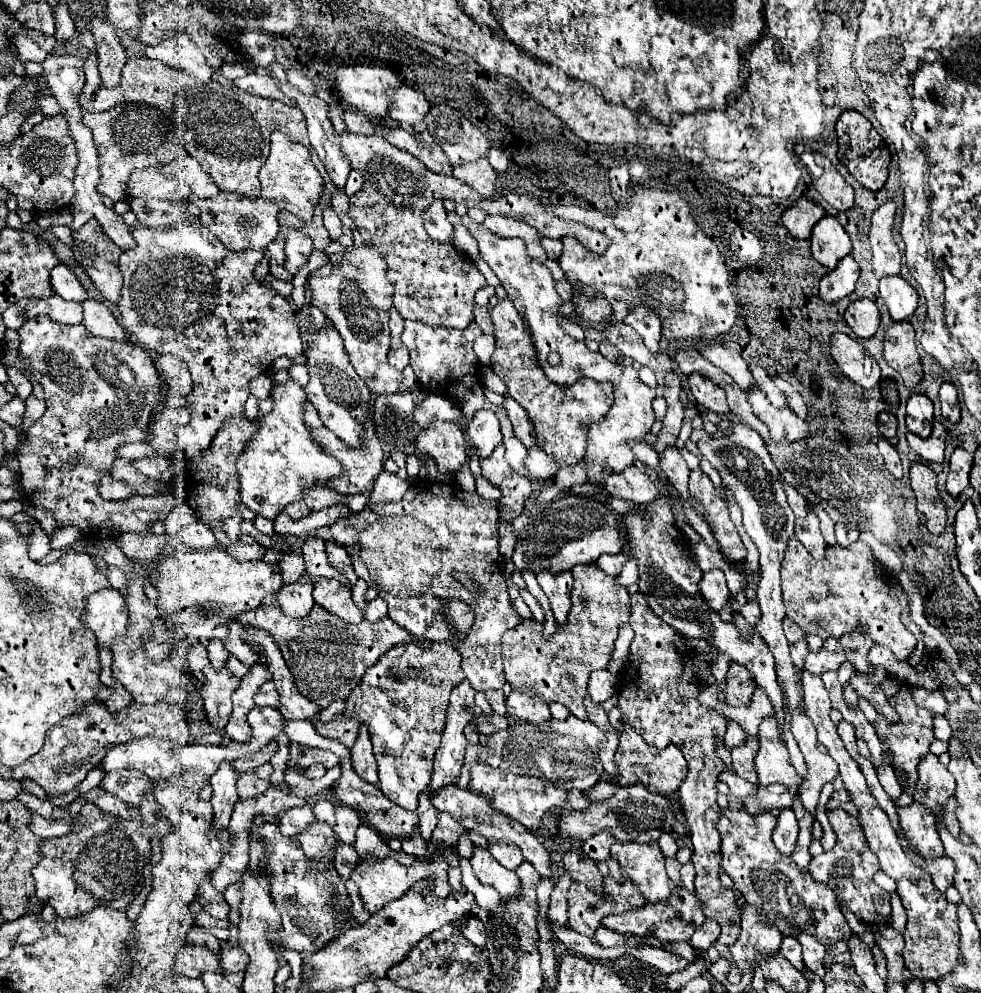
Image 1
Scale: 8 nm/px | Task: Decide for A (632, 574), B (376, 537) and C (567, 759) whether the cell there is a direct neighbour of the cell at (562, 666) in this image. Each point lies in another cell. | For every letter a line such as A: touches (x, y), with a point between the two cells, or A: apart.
A: touches (618, 583)
B: touches (501, 649)
C: touches (577, 717)

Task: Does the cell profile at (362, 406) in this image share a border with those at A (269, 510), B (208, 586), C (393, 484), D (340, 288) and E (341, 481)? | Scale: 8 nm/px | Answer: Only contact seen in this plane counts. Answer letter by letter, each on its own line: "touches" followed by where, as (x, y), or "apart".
A: touches (305, 392)
B: apart
C: apart
D: touches (346, 351)
E: touches (332, 431)

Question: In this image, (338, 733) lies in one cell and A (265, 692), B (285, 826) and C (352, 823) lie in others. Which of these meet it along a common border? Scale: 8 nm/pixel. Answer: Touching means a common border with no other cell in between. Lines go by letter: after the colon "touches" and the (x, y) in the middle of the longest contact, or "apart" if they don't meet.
A: apart
B: apart
C: apart

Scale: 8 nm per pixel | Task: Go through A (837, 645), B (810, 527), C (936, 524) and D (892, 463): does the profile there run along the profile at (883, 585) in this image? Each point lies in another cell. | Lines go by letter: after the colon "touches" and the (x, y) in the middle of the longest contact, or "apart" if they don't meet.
A: touches (851, 631)
B: touches (808, 550)
C: apart
D: apart

